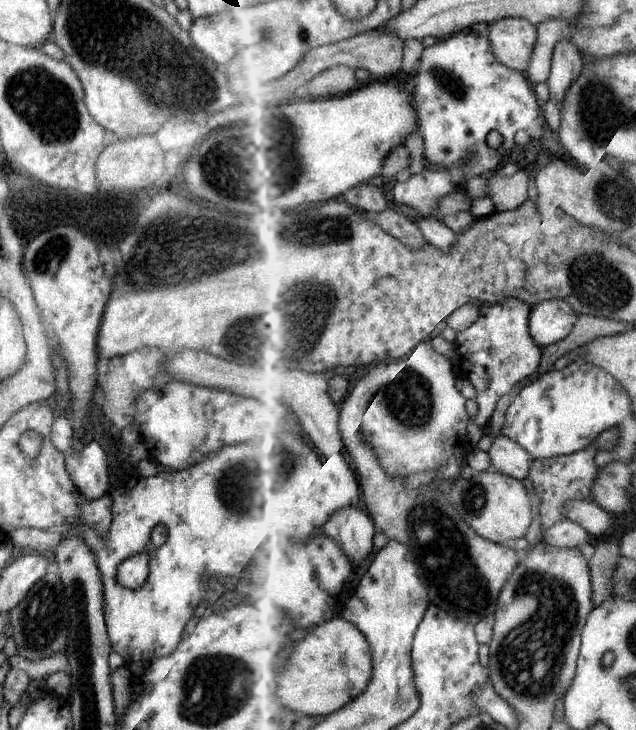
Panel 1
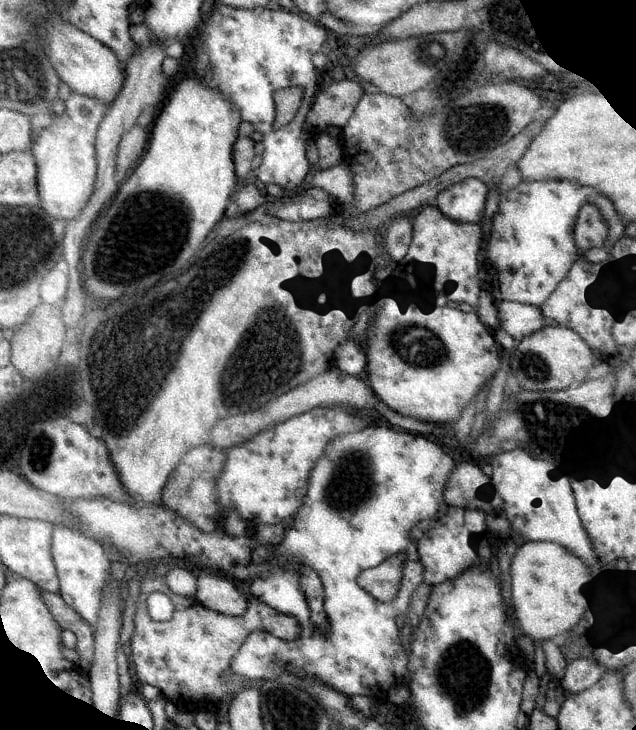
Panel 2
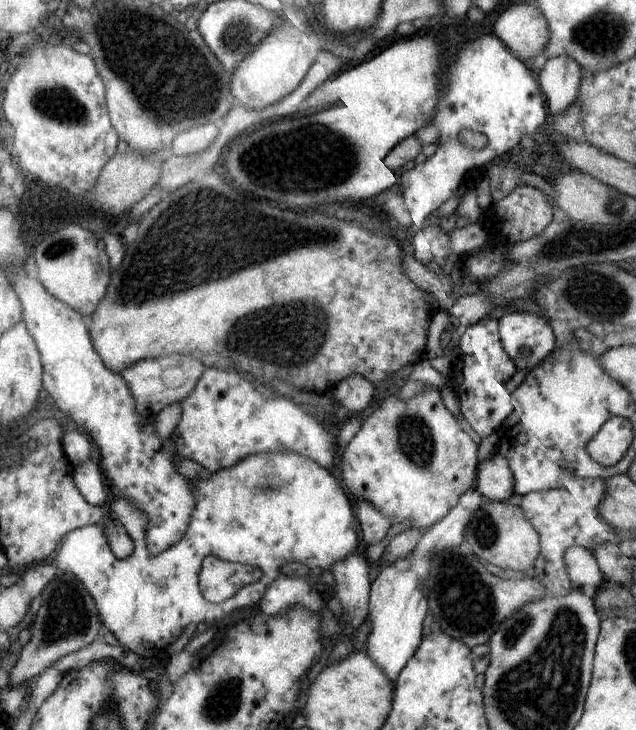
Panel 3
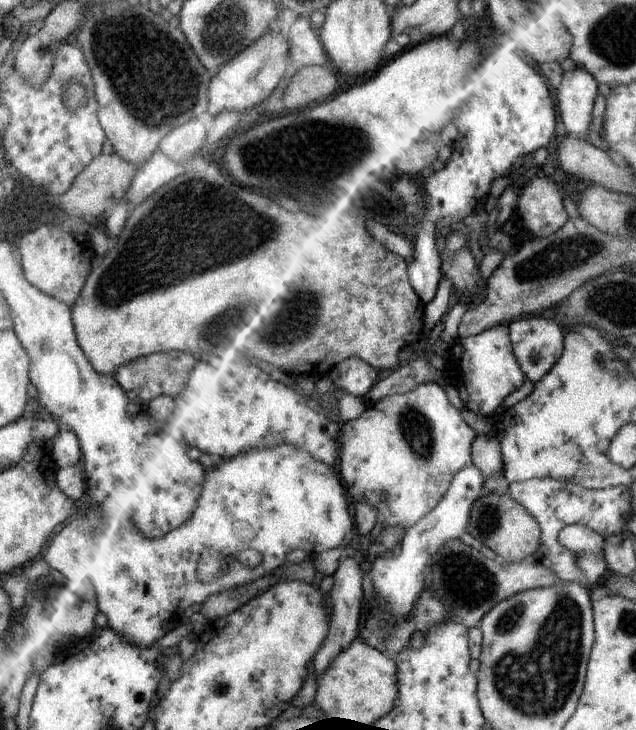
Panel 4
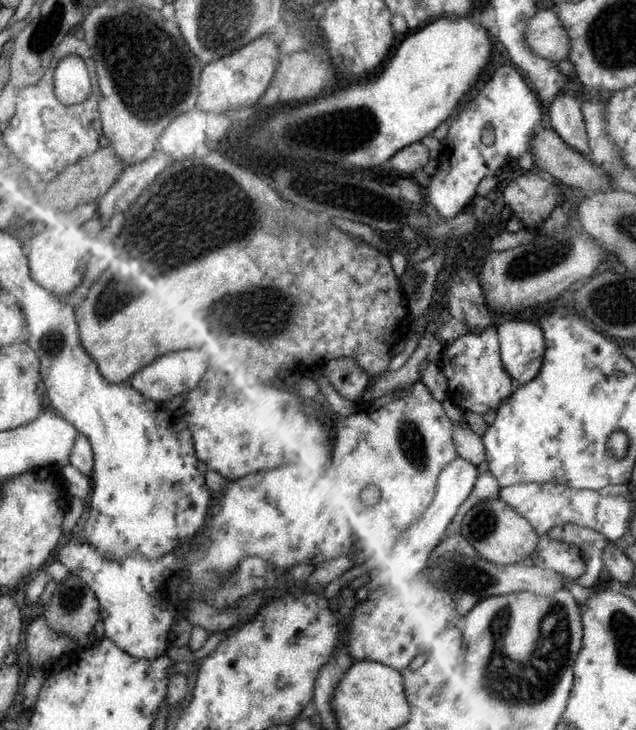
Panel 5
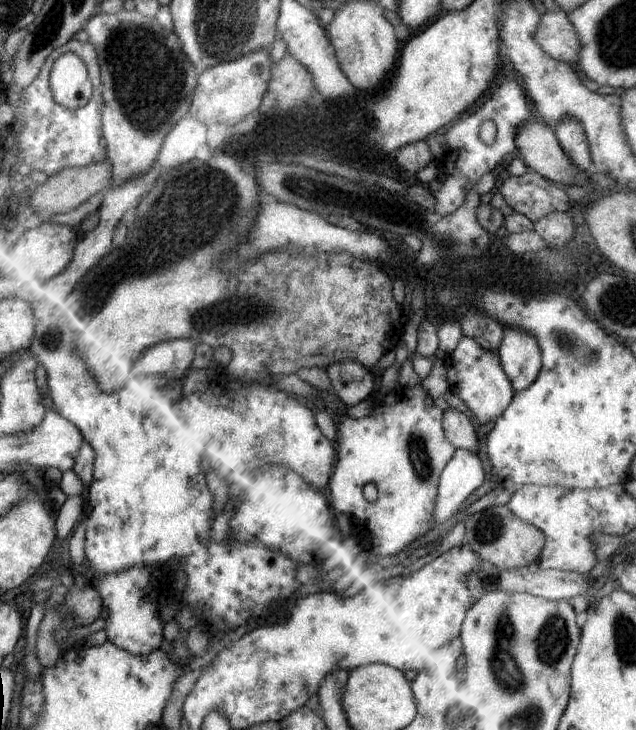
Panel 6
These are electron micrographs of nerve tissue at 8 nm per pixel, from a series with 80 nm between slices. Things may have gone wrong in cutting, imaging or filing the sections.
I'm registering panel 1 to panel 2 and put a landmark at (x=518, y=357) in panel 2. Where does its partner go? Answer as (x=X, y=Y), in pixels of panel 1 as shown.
(x=475, y=482)

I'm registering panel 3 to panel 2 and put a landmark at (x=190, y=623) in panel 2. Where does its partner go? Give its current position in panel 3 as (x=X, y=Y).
(x=55, y=474)

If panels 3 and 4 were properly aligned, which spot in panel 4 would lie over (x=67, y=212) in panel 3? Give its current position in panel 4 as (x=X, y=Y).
(x=54, y=207)

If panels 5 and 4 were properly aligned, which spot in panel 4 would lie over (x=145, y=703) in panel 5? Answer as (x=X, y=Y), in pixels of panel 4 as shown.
(x=144, y=691)

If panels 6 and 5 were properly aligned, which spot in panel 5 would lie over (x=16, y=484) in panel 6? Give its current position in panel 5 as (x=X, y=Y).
(x=17, y=485)

